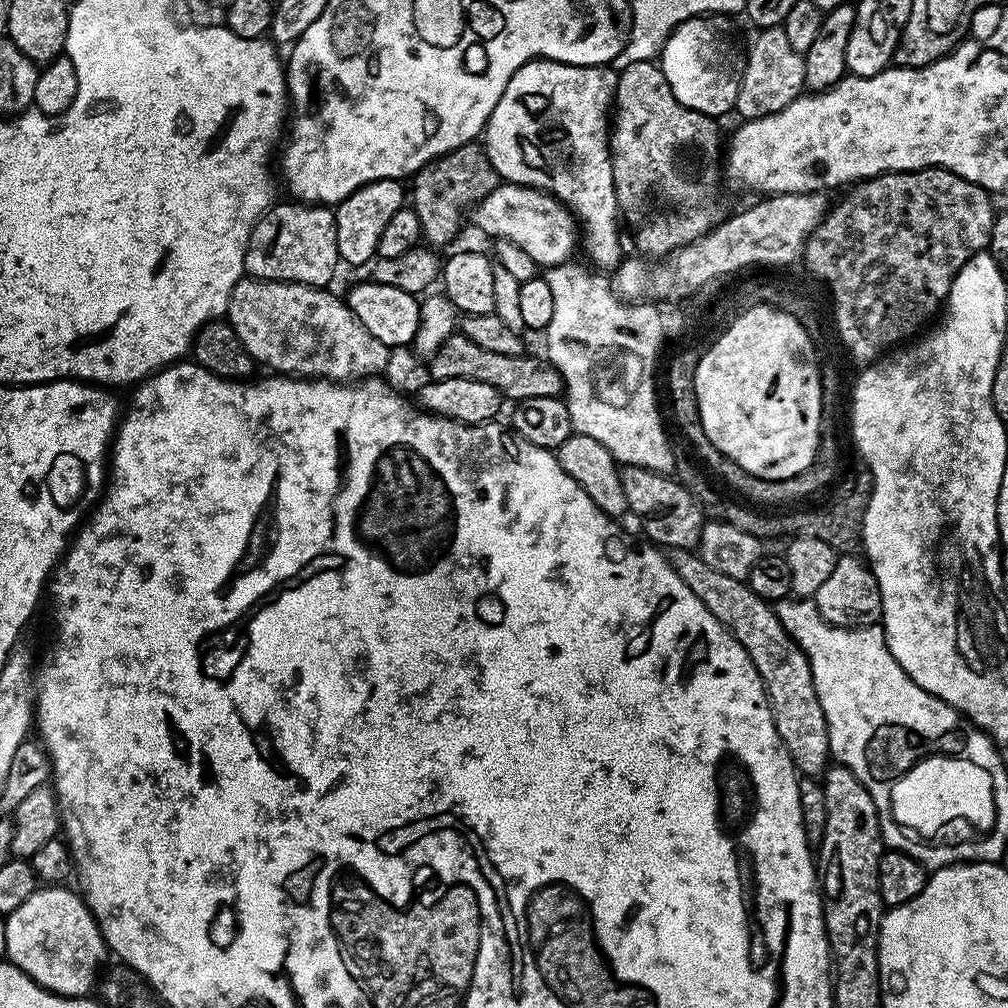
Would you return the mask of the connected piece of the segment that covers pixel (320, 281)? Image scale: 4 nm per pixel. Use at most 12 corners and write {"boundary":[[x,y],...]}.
{"boundary":[[273,203],[244,271],[324,288],[342,261],[336,213]]}

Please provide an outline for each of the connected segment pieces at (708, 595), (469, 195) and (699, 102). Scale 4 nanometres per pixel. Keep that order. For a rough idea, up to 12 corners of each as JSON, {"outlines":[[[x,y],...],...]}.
{"outlines":[[[689,549],[666,555],[754,662],[797,773],[830,764],[810,662],[775,607]],[[480,142],[419,168],[410,204],[443,249],[501,182]],[[739,8],[678,22],[662,57],[674,94],[728,114],[750,74]]]}

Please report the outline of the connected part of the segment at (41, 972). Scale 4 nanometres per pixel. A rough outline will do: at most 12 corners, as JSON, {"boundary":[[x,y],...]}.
{"boundary":[[37,887],[6,917],[7,959],[88,996],[106,957],[79,891]]}

